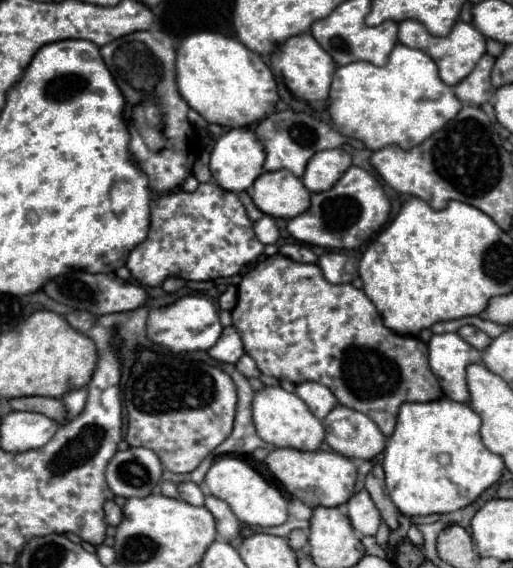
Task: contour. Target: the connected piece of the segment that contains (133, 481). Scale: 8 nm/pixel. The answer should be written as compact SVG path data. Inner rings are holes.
M147 447L117 451L107 465L109 489L117 497L145 497L161 481L161 461Z

